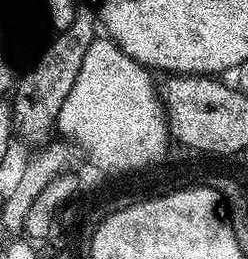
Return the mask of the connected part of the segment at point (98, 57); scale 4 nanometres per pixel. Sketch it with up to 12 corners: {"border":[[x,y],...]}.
{"border":[[97,36],[59,136],[107,170],[160,157],[168,114],[149,70]]}

